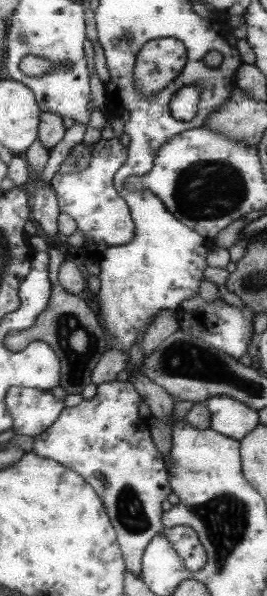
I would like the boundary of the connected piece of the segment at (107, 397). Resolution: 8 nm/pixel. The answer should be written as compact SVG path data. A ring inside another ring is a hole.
M129 380L97 385L97 393L81 404L65 407L48 431L35 438L33 452L80 474L99 494L119 537L120 548L135 579L143 572L144 550L164 530L161 502L171 494L166 462L153 444L149 428L141 428L141 398Z

